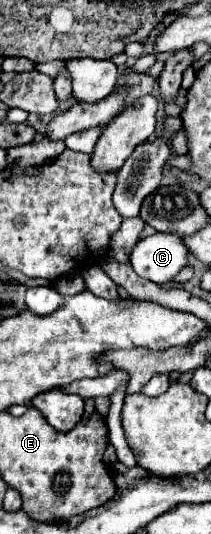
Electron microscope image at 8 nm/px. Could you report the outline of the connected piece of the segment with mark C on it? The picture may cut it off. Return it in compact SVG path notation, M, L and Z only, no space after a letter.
M156 232L134 246L130 264L138 276L156 284L168 284L188 264L188 246L176 234Z

